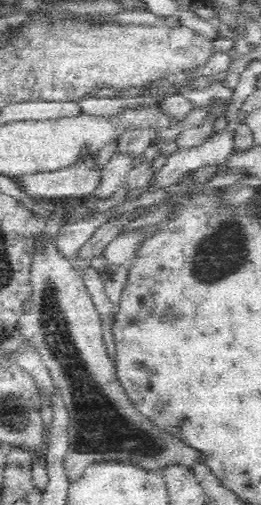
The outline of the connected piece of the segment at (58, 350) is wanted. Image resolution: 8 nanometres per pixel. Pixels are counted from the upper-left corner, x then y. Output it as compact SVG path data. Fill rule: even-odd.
M40 233L33 240L32 262L29 267L29 310L20 315L16 329L26 337L39 354L41 363L48 370L52 382L57 388L60 400L64 403L67 415L68 448L64 455L64 471L68 483L76 483L84 474L88 465L101 461L131 463L148 471L163 470L164 465L180 464L187 467L200 463L199 452L188 446L182 439L156 426L132 402L119 381L115 359L108 356L102 333L102 320L86 289L82 273L72 265L71 259L60 252L56 239Z

